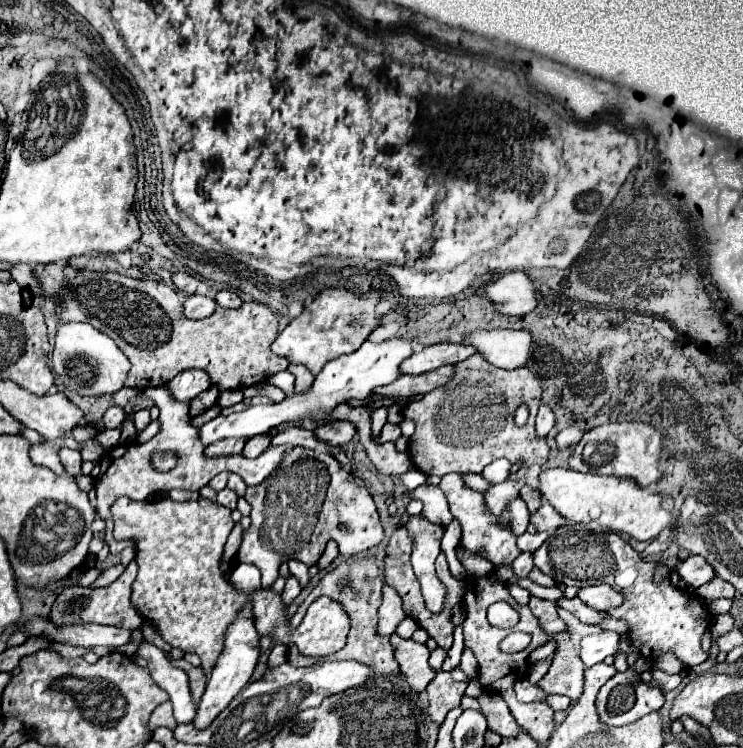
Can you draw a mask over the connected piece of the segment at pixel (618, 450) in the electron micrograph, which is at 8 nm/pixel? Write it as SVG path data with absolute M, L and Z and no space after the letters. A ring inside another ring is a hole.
M640 422L604 424L604 426L588 430L582 436L582 440L576 444L572 456L568 458L568 466L576 472L632 478L634 482L638 482L638 486L644 488L662 478L662 474L658 470L660 464L650 464L650 462L660 462L662 448L664 448L662 442L664 442L664 436L648 424L640 424Z

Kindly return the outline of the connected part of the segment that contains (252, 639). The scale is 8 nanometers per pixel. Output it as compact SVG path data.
M250 602L240 610L238 618L228 626L228 632L226 632L226 638L224 638L224 648L216 660L216 666L212 670L212 676L208 680L208 686L206 686L206 692L200 700L200 706L198 706L198 714L194 718L194 726L198 728L204 728L204 726L210 726L210 722L232 702L232 698L248 684L248 680L252 678L252 672L256 668L256 662L258 662L258 656L260 656L260 634L254 626L254 616L252 616L252 606Z

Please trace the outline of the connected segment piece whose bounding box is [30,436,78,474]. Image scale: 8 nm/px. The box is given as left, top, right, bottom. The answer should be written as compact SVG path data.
M62 436L56 440L44 440L42 444L32 444L30 446L30 458L36 464L42 464L46 468L50 468L56 474L62 474L64 468L60 464L60 448L78 448L78 442L72 436Z

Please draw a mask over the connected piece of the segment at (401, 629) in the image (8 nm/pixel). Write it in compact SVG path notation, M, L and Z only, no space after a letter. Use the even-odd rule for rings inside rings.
M404 618L400 624L398 624L398 628L396 628L396 634L402 639L410 639L412 637L412 632L418 628L418 624L412 620L412 618Z

